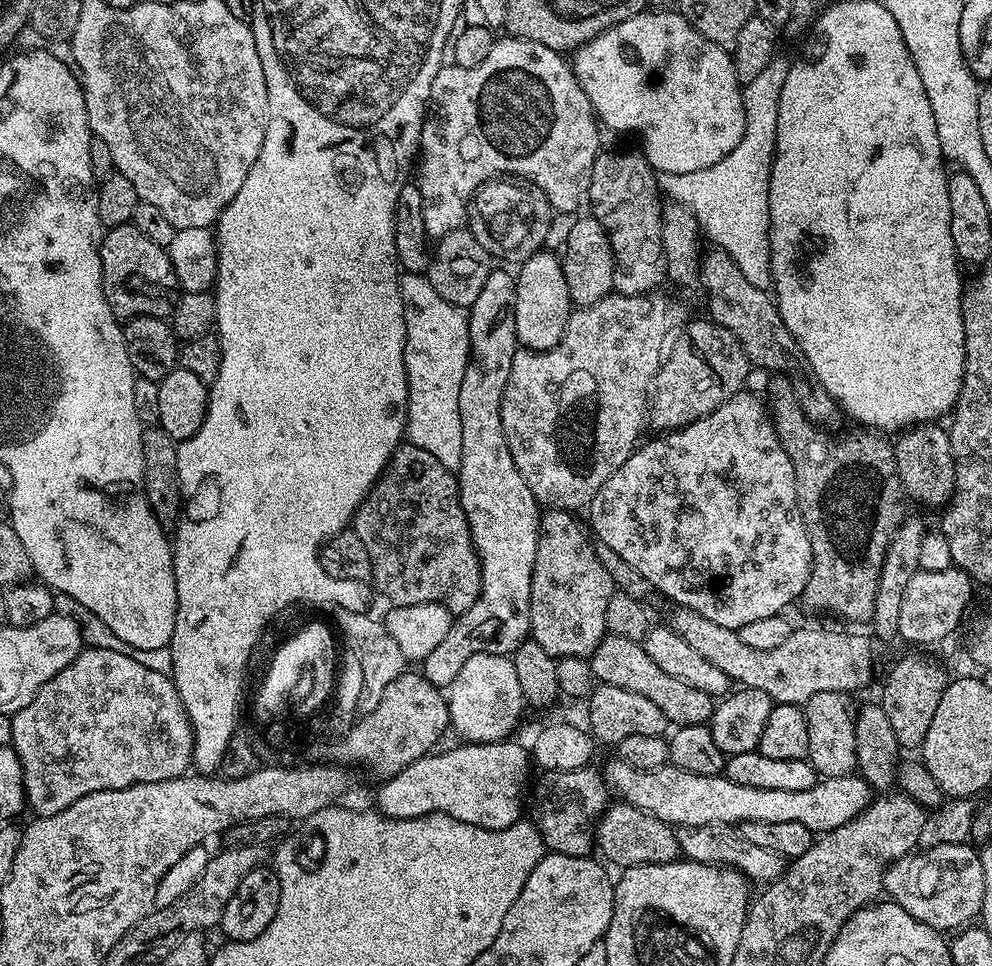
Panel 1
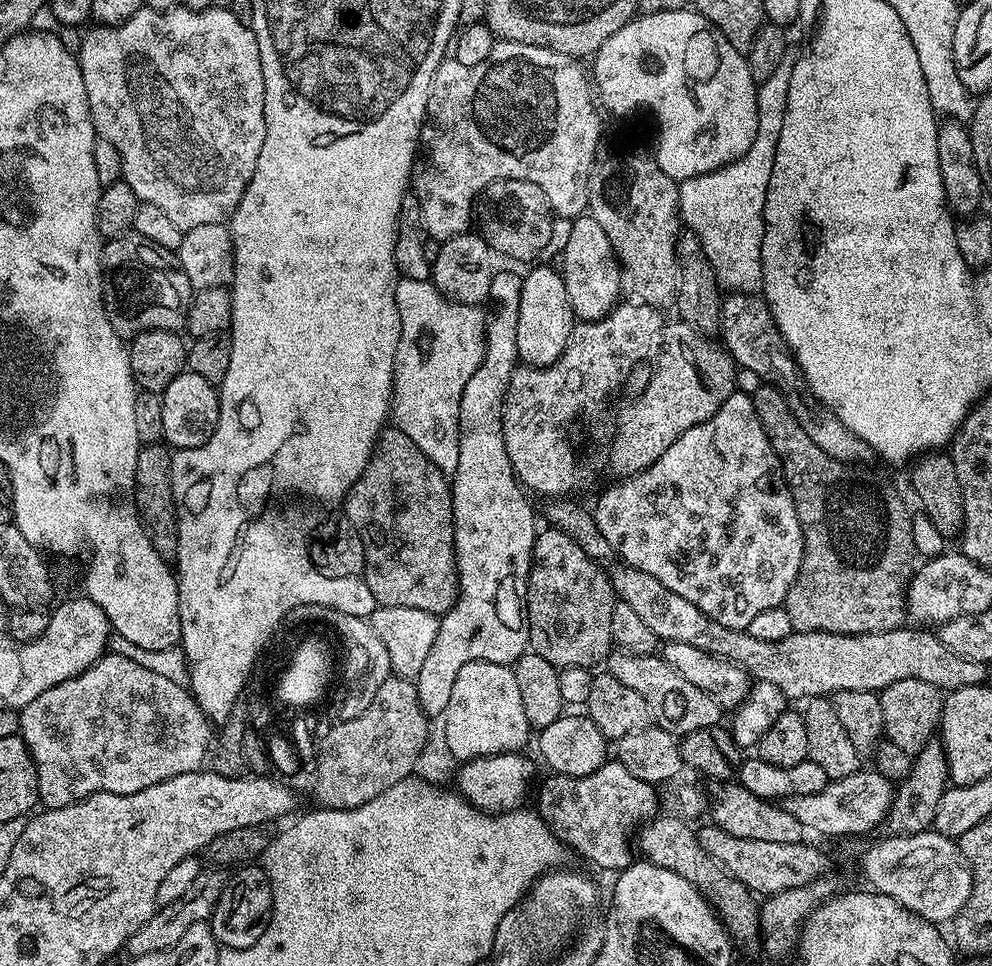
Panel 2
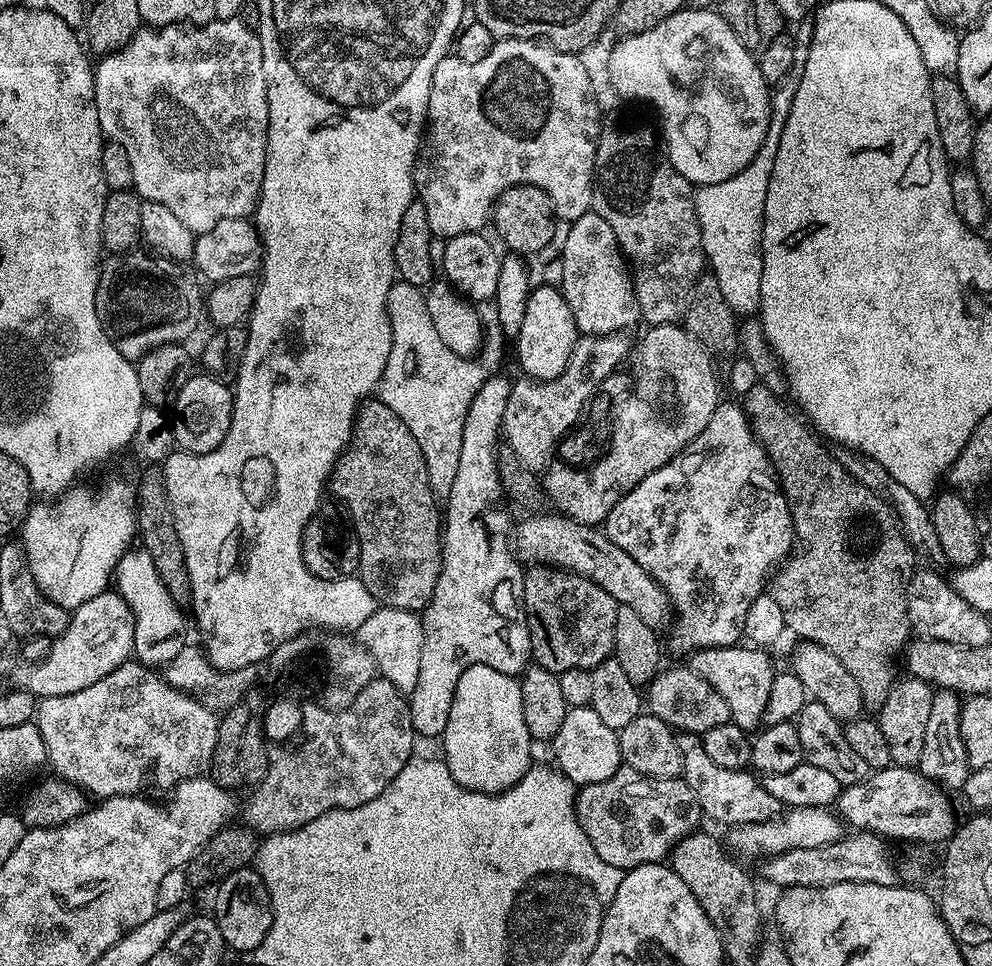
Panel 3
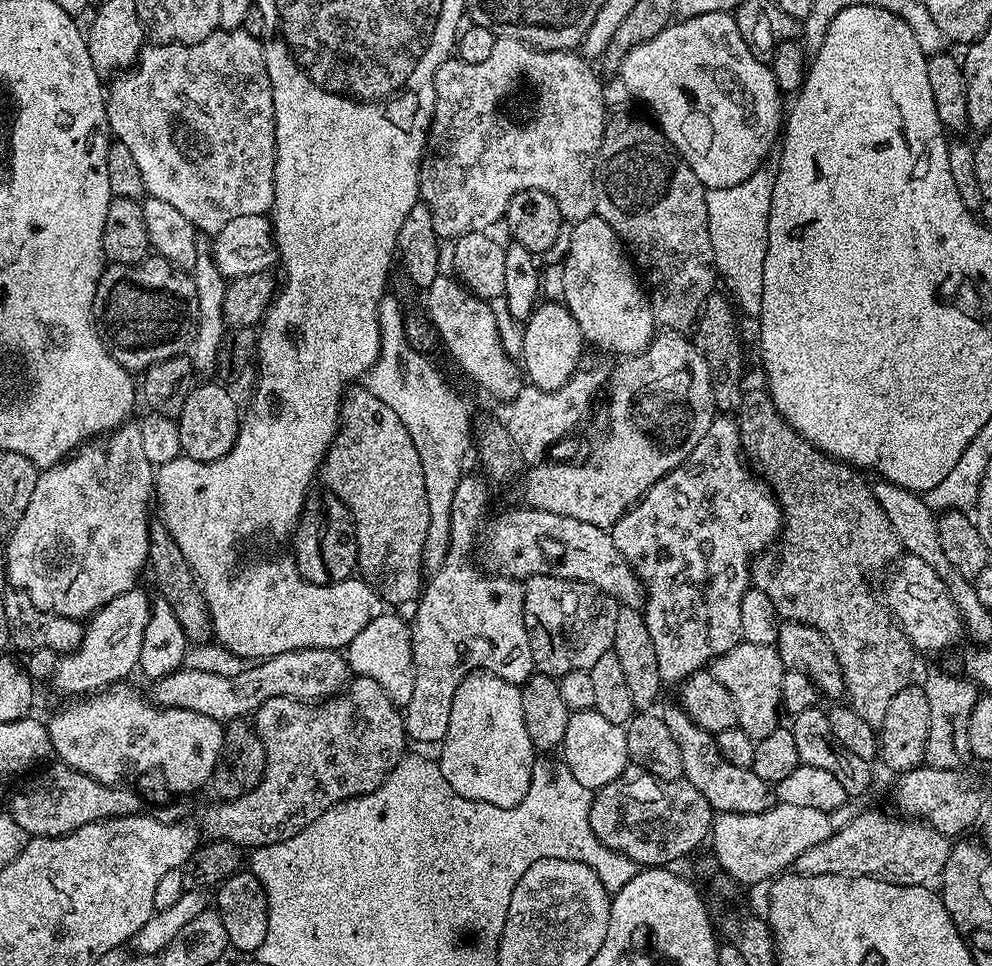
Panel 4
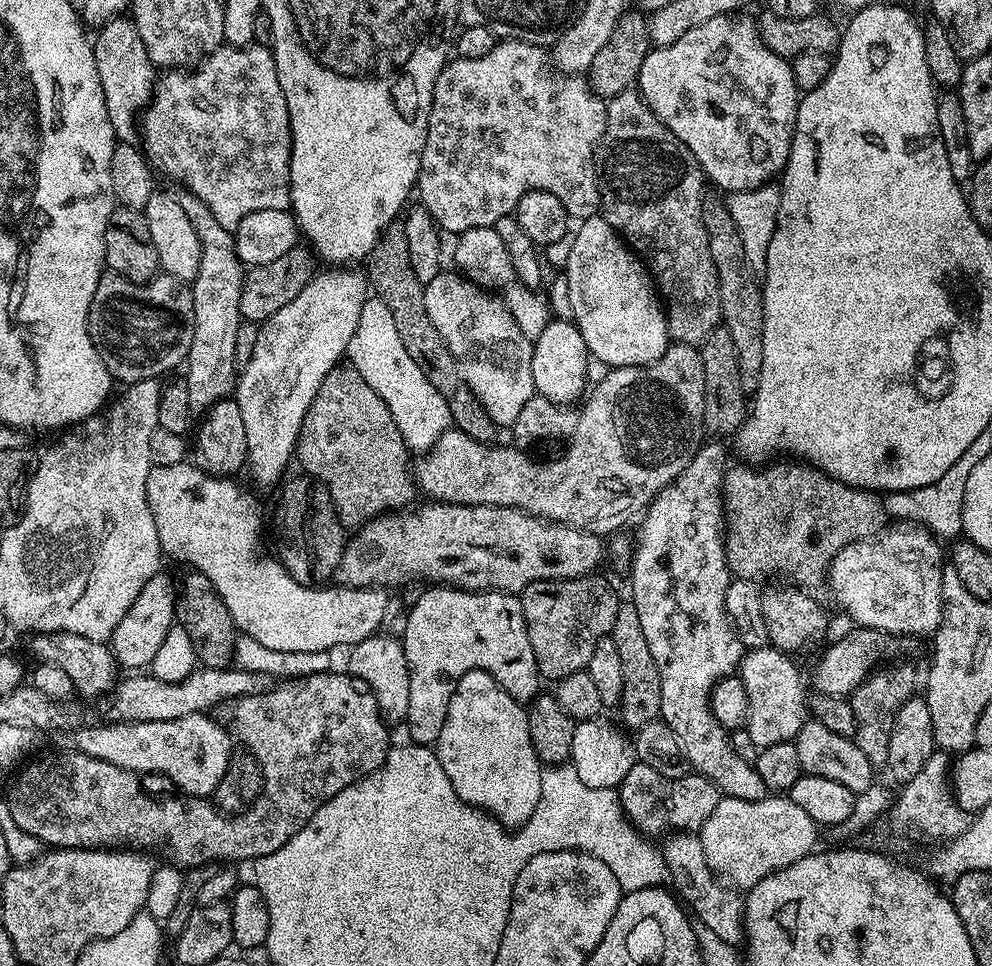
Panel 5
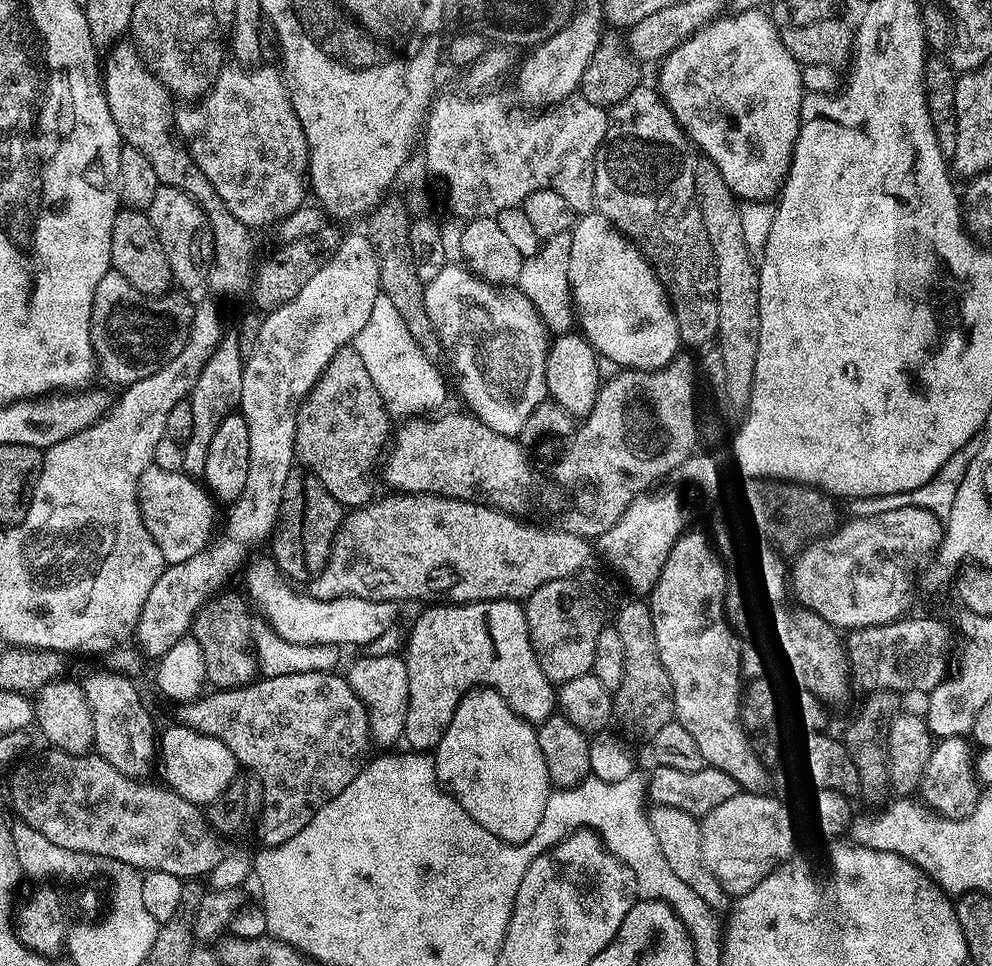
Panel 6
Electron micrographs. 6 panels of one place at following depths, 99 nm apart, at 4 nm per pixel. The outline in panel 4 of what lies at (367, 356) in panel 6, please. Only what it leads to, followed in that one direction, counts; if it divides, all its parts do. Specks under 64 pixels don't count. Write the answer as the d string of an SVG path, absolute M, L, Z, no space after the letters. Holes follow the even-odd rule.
M385 294L378 306L378 322L380 323L380 353L374 362L374 366L366 373L366 387L398 418L402 418L402 426L414 438L414 447L418 449L418 458L422 461L422 475L426 478L426 502L430 505L430 530L426 532L426 546L422 554L422 566L425 573L436 572L446 562L448 543L450 542L450 526L452 525L452 511L454 510L454 490L458 490L458 482L464 468L464 455L469 455L470 445L474 440L474 424L468 420L468 408L464 400L444 381L444 376L423 356L425 353L419 347L412 348L413 341L408 335L406 327L406 315L400 309L400 300L392 294Z

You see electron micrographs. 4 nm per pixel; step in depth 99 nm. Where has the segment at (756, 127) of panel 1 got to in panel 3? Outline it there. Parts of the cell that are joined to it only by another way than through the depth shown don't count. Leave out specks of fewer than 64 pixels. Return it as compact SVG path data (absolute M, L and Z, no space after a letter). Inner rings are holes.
M804 22L794 32L796 61L777 84L771 85L770 122L766 138L754 154L746 170L738 170L734 178L726 182L701 184L695 189L692 201L696 207L696 217L700 227L700 244L704 247L704 258L710 275L718 278L722 298L726 298L732 311L748 318L760 311L762 298L762 226L764 225L764 207L766 190L770 186L770 173L774 170L774 157L778 154L778 142L782 142L782 130L786 118L790 118L790 106L794 106L794 94L798 94L798 82L804 76L804 59L808 57L808 47L812 41L812 25Z

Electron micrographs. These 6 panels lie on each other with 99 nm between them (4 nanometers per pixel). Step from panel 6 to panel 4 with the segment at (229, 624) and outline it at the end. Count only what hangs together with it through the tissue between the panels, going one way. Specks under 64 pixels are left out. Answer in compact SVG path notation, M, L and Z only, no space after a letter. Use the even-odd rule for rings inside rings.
M156 518L149 523L148 537L150 546L146 568L149 573L152 571L152 580L160 591L159 599L166 601L170 610L174 610L174 618L178 618L178 626L182 626L189 642L193 645L209 643L213 639L210 610L206 606L204 592L200 589L200 581L197 580L190 562L186 562L182 550L178 550L163 520Z

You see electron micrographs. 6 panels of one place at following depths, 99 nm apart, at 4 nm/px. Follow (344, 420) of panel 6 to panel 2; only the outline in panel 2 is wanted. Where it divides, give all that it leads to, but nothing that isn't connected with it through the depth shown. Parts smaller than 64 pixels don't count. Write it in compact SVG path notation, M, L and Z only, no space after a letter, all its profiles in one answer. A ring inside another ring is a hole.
M385 427L376 439L366 470L342 501L346 520L353 524L366 550L363 580L370 586L377 605L410 606L410 610L426 610L441 617L456 605L460 594L460 579L456 573L456 547L454 546L454 514L452 513L452 485L445 476L402 430Z

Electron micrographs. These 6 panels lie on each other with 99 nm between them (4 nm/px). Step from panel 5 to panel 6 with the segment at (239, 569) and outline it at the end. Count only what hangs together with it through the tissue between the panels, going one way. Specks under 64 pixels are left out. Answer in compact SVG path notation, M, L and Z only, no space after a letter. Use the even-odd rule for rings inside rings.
M158 467L142 470L142 478L138 478L138 490L136 498L140 507L140 517L148 537L155 542L165 562L179 562L194 558L209 543L208 531L212 528L212 504L214 500L203 487L198 488L191 477L183 472L164 471ZM271 559L260 560L248 572L247 595L256 599L256 604L272 622L277 635L292 643L300 644L361 644L367 646L393 627L394 608L382 600L367 600L343 596L333 600L315 600L312 596L291 592L289 585L278 578L276 565Z

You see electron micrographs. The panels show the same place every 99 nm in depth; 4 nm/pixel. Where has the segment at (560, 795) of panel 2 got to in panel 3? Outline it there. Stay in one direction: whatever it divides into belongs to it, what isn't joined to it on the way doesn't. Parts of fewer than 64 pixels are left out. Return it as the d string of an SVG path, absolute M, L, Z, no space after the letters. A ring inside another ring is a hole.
M623 764L618 771L603 782L583 785L576 796L576 817L583 832L590 839L591 846L602 862L628 871L644 864L656 864L665 861L674 845L684 836L695 831L701 824L703 812L698 806L688 783L681 777L674 779L651 779L649 776L638 774L632 767Z

